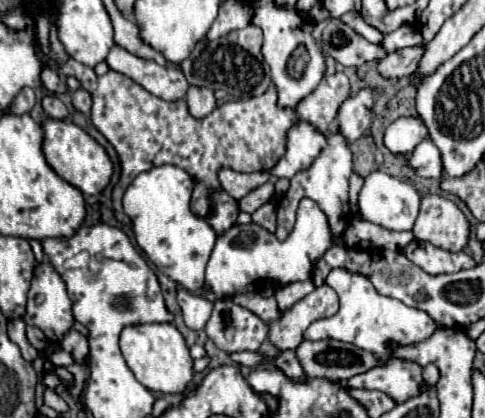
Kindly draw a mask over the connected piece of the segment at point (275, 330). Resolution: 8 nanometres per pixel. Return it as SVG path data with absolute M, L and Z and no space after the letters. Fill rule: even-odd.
M327 285L323 287L317 287L313 293L309 293L307 297L303 297L301 301L297 301L293 307L281 311L275 297L261 297L257 293L257 317L263 319L269 327L269 341L273 343L273 347L277 347L279 351L295 351L301 343L303 343L303 333L305 329L317 321L317 319L323 319L323 317L331 317L339 311L339 297L335 295L335 291Z

